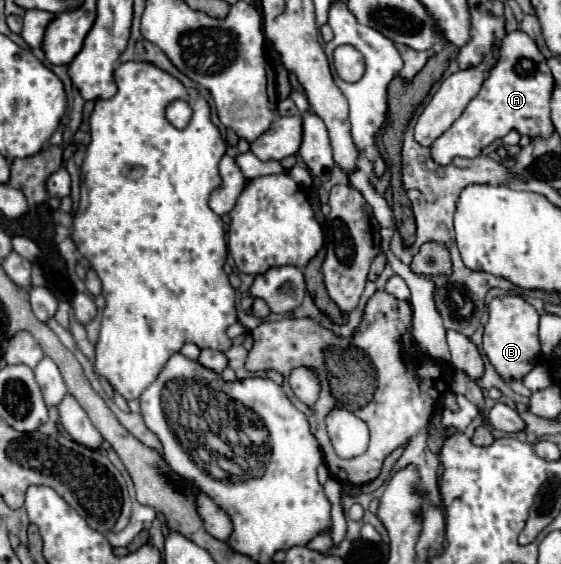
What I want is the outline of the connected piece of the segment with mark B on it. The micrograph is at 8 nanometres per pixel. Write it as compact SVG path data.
M497 296L489 304L489 320L483 332L483 352L503 380L521 380L541 360L541 346L537 338L539 314L521 296Z

